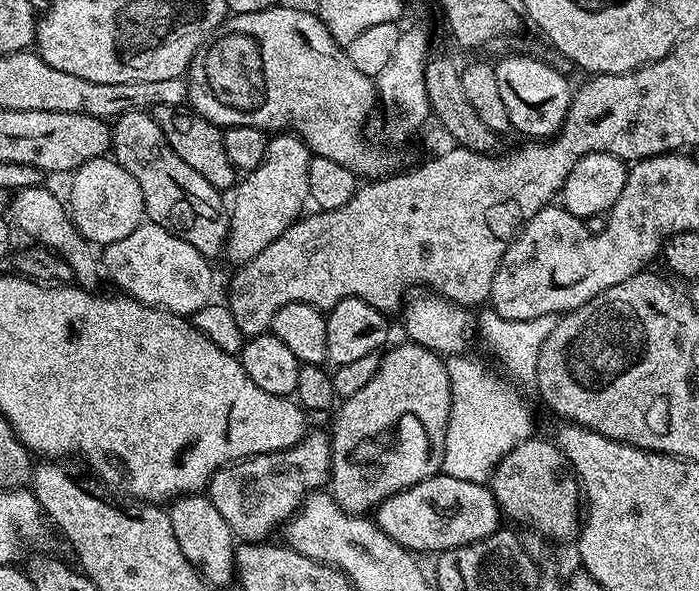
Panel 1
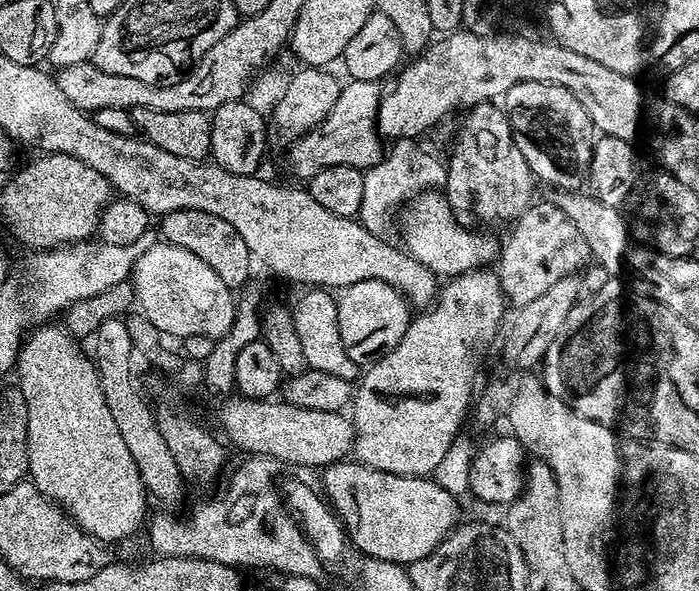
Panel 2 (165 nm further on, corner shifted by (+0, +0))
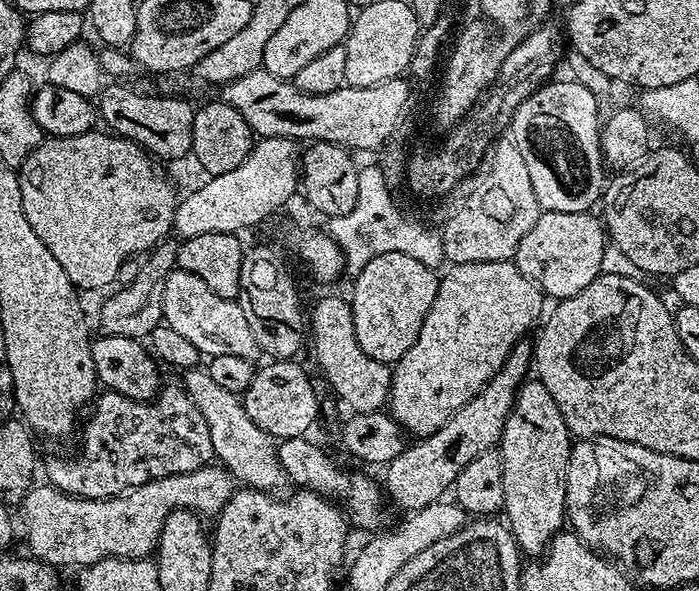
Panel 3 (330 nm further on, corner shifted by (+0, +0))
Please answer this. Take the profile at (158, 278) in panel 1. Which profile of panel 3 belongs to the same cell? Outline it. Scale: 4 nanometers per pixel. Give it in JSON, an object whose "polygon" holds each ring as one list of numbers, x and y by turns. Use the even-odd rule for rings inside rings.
{"polygon":[[174,270,166,280,164,291,164,318,167,327,178,330,182,338,194,342,205,357,222,354,238,354,238,358,255,361,261,355,254,333,250,331,250,322,246,322,246,314,236,300,218,298,198,274]]}

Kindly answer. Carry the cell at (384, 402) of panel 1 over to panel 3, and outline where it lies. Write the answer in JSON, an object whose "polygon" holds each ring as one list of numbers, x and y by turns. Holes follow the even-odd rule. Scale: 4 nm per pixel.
{"polygon":[[512,260,466,262,451,265,447,270,449,272,445,276,439,277,440,285,434,298,434,306,430,306,430,314,426,314,426,322,422,322,422,330,414,346,410,346,410,350,406,350,406,354,402,354,402,358,392,368,392,389,386,408,412,438,429,436,446,426,449,418,467,400,477,396,484,384,494,378,494,374,498,374,510,350,533,331,534,325,545,311,544,293,533,280,517,270]]}

